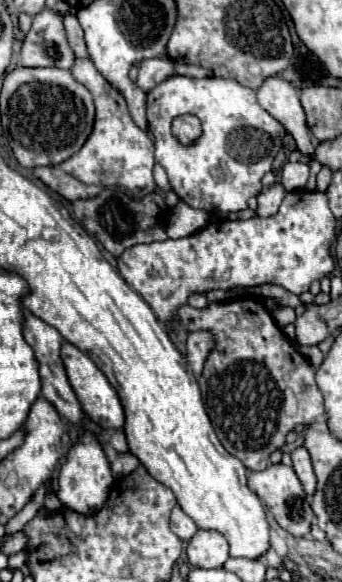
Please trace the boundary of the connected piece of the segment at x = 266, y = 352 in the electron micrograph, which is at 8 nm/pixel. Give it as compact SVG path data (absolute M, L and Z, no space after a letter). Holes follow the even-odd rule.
M235 299L229 303L211 303L207 309L195 309L185 305L179 309L179 319L189 331L209 329L215 333L217 347L209 353L205 369L201 373L199 387L203 395L205 409L213 423L213 429L221 441L221 445L245 463L251 471L263 471L269 465L269 455L285 445L285 437L295 425L309 425L317 417L325 413L323 395L315 383L315 367L307 361L307 357L295 347L291 339L277 327L269 309L261 303L261 299ZM285 389L291 389L295 395L295 409L291 415L285 415Z

